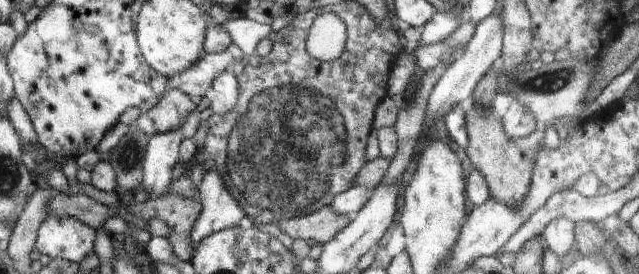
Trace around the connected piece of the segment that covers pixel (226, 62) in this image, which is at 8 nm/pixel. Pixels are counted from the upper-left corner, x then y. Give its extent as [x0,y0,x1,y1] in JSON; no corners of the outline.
[166,44,243,104]

